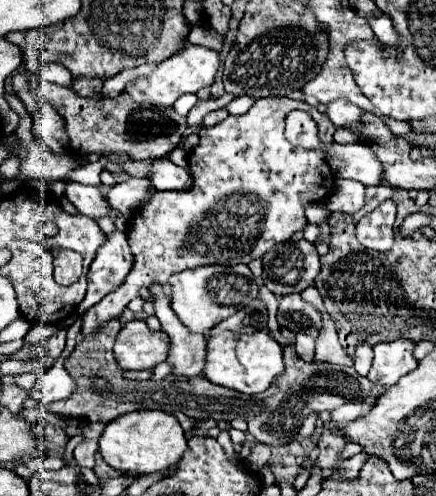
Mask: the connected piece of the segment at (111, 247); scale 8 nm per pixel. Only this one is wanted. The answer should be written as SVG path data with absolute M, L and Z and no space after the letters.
M121 230L107 234L103 246L99 246L95 260L89 268L87 280L87 296L79 304L77 312L87 312L93 304L97 304L107 292L113 292L119 284L123 284L127 272L131 270L131 250L127 244L127 236Z

